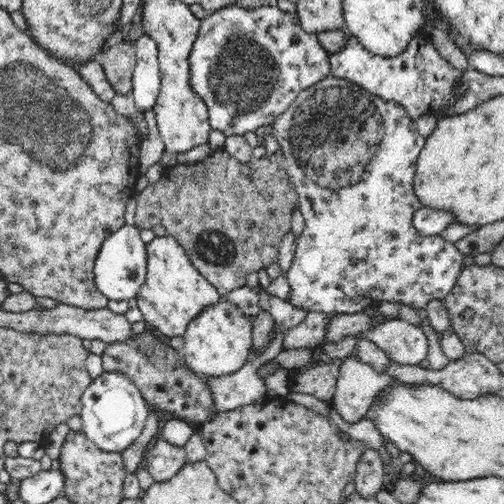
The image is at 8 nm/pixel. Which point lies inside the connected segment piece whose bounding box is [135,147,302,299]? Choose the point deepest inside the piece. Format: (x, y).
(229, 217)

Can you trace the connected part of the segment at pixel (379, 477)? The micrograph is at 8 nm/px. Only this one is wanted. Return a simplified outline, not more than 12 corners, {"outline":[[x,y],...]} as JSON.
{"outline":[[366,449],[356,468],[356,491],[370,500],[389,488],[378,451]]}

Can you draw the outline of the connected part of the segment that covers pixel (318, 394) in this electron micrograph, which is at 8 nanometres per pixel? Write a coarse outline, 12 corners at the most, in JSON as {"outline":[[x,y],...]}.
{"outline":[[343,360],[296,370],[290,391],[332,398]]}

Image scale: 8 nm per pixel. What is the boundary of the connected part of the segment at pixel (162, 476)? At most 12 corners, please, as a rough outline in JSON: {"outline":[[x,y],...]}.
{"outline":[[160,438],[143,466],[155,482],[168,482],[187,464],[185,447]]}

